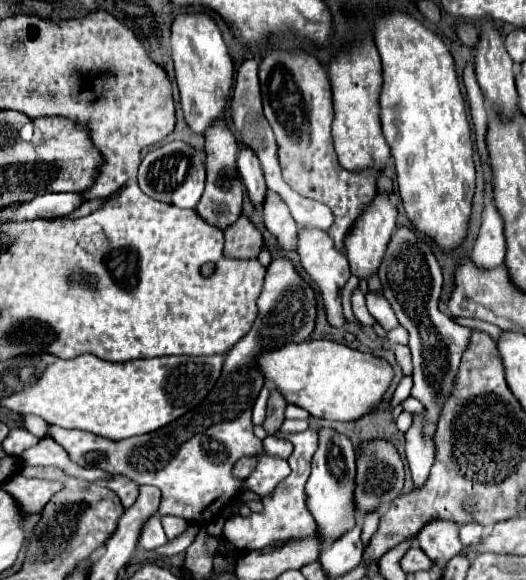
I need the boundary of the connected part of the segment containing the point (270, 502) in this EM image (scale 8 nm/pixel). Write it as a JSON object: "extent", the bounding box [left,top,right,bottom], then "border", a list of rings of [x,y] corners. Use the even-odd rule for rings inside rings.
{"extent":[223,429,319,553],"border":[[[311,429],[303,431],[303,433],[295,433],[295,435],[279,435],[279,431],[275,433],[277,437],[285,437],[289,439],[295,449],[288,459],[291,467],[291,475],[287,479],[283,479],[267,497],[261,497],[263,503],[263,511],[261,513],[251,513],[249,517],[229,517],[223,525],[223,537],[233,545],[233,549],[237,549],[239,553],[249,553],[249,551],[261,551],[273,543],[291,543],[291,541],[301,541],[301,539],[309,539],[315,535],[315,521],[309,515],[307,507],[305,507],[305,483],[309,479],[309,471],[311,471],[311,459],[313,453],[317,451],[317,443],[319,443],[319,435]]]}

